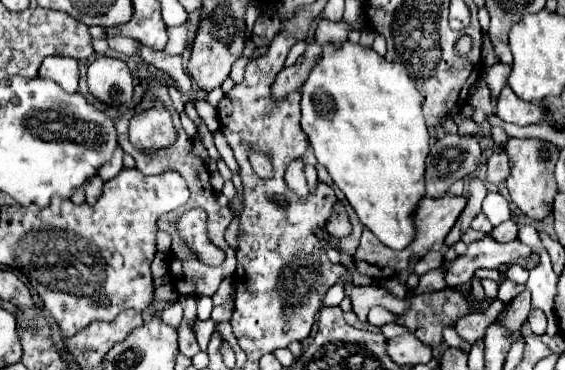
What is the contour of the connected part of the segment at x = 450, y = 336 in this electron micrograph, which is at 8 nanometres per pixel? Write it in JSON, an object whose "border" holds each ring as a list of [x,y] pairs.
{"border":[[[446,326],[444,332],[442,332],[442,336],[444,336],[444,342],[446,342],[448,346],[456,346],[456,348],[462,348],[462,350],[466,350],[466,352],[470,350],[470,344],[464,342],[464,340],[456,334],[454,326]]]}

